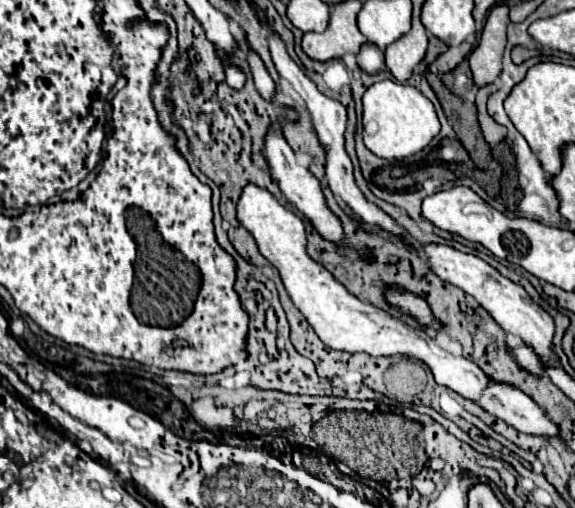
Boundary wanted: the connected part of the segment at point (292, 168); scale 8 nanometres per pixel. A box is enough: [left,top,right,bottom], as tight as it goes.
[263,126,345,246]

